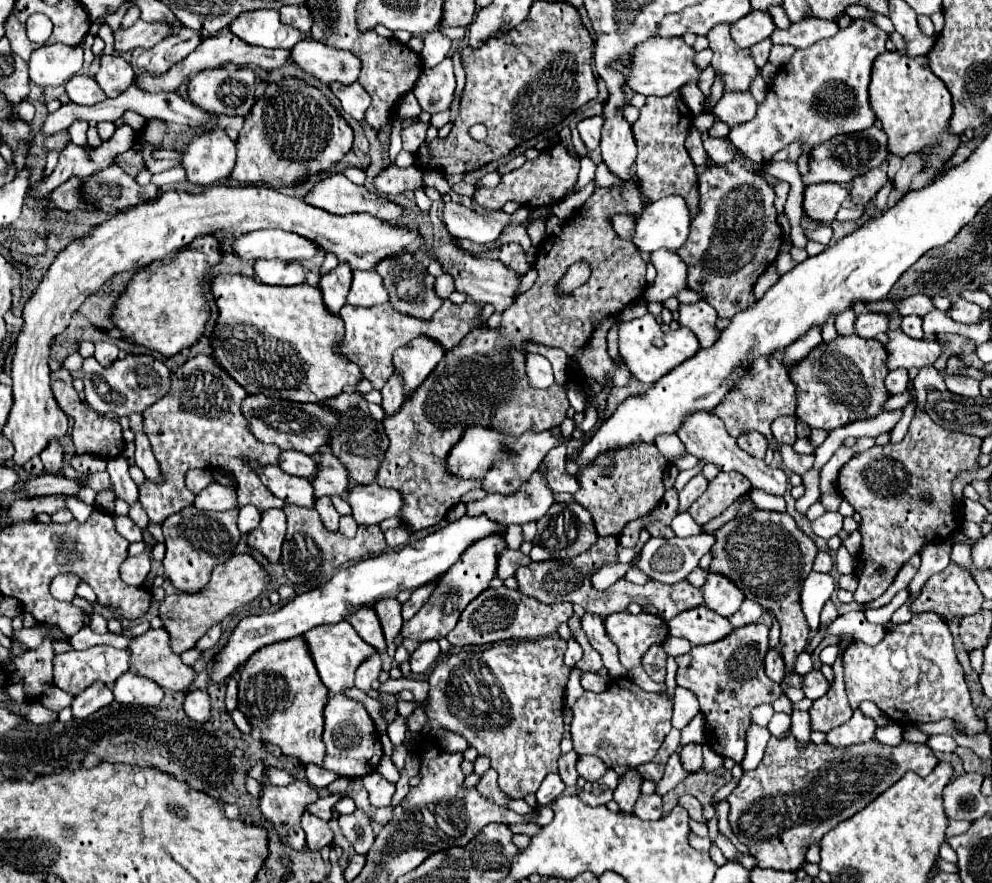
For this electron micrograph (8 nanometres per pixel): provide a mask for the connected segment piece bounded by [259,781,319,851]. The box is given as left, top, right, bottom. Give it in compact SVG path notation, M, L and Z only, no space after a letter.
M295 781L287 787L263 785L261 813L279 831L281 841L293 849L305 849L305 833L301 829L301 815L307 805L317 801L317 789L305 781Z

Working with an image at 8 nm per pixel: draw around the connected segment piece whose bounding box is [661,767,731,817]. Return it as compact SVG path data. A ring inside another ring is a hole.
M719 767L715 771L697 771L689 777L685 777L685 781L681 781L681 785L677 785L675 789L671 789L667 795L663 795L663 813L661 817L665 817L665 813L669 813L669 809L673 809L679 801L679 797L685 795L693 795L695 799L699 799L701 805L711 803L713 795L717 789L721 789L723 785L727 785L731 779L731 771L725 767Z

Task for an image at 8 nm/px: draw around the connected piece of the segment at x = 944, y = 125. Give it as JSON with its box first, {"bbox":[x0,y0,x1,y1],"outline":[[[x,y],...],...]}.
{"bbox":[869,51,961,169],"outline":[[[891,51],[879,55],[873,63],[869,103],[881,123],[881,129],[885,129],[885,135],[889,137],[891,155],[905,157],[909,153],[941,151],[941,155],[925,155],[923,169],[945,167],[955,149],[961,145],[961,137],[949,131],[949,119],[953,115],[951,93],[945,83],[929,71],[925,57],[911,59]]]}

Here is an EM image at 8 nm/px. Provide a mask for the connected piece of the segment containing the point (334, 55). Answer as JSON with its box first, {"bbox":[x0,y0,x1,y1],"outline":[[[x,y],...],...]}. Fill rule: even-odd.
{"bbox":[291,39,361,85],"outline":[[[313,39],[299,41],[291,49],[291,63],[315,75],[323,83],[337,81],[349,85],[357,81],[361,71],[361,61],[353,53],[333,49]]]}

